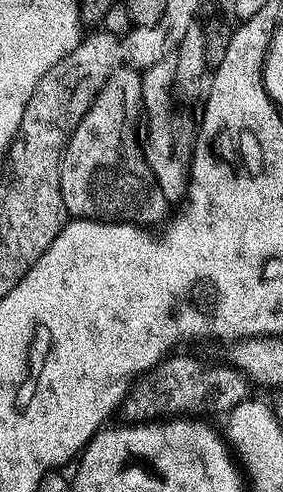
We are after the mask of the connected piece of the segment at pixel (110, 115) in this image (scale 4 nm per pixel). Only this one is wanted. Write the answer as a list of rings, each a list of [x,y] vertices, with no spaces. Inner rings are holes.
[[[121,64],[110,73],[101,86],[97,99],[91,104],[83,120],[79,120],[79,124],[67,140],[65,150],[61,154],[61,171],[59,172],[59,188],[63,192],[66,215],[73,218],[155,224],[153,222],[159,218],[166,217],[165,209],[170,209],[171,203],[163,196],[155,176],[145,163],[145,155],[139,145],[139,134],[133,131],[136,126],[139,126],[139,119],[143,114],[141,74],[133,70],[136,69],[132,65]]]

